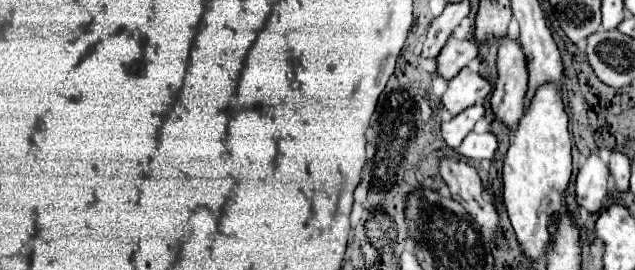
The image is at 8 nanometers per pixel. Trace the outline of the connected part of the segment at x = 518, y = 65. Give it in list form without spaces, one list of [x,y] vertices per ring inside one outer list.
[[[504,38],[498,48],[498,82],[492,92],[492,112],[494,116],[514,132],[516,122],[524,114],[524,94],[526,94],[526,60],[518,42]]]

